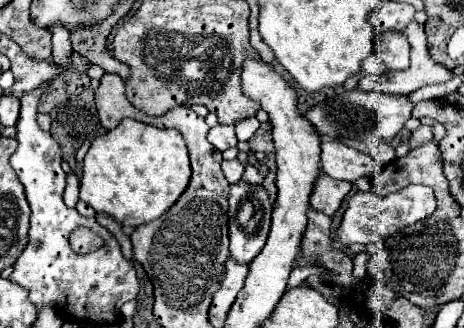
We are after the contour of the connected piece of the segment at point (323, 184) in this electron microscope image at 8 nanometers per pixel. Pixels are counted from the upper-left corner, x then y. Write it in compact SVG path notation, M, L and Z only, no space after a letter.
M320 174L320 180L316 180L316 188L312 192L310 206L326 216L334 216L350 188L352 188L350 182L340 182L330 178L328 174Z

